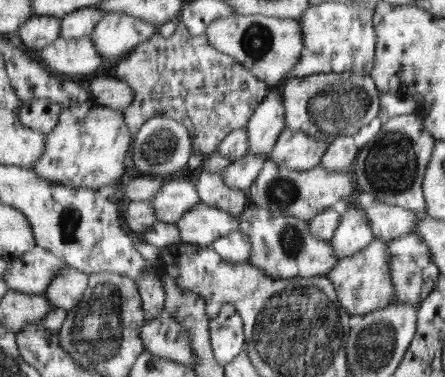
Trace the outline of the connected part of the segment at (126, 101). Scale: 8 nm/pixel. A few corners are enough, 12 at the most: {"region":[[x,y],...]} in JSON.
{"region":[[93,76],[93,100],[124,110],[135,93],[123,81]]}

